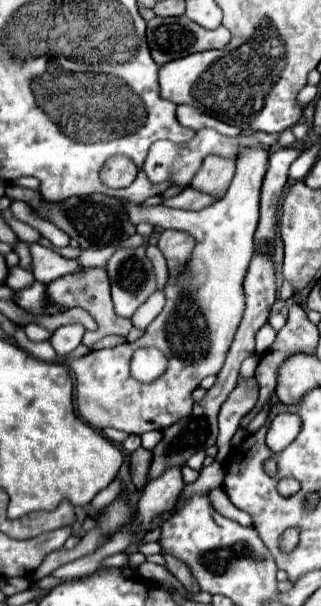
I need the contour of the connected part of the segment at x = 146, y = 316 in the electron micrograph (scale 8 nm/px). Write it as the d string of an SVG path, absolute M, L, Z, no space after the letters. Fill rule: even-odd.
M155 291L155 295L151 295L151 299L147 299L147 303L143 303L143 307L139 307L139 311L135 311L135 315L131 317L133 325L147 329L149 323L161 313L163 305L165 305L163 291Z

